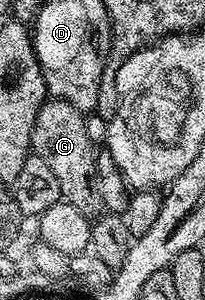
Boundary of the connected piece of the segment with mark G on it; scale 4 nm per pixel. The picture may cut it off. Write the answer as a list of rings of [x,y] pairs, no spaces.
[[[48,98],[37,113],[37,121],[31,134],[31,146],[34,154],[48,163],[49,170],[56,174],[62,200],[88,217],[98,216],[104,210],[95,168],[97,147],[91,142],[87,132],[84,112],[73,109],[73,105],[69,105],[69,101],[64,99]]]

